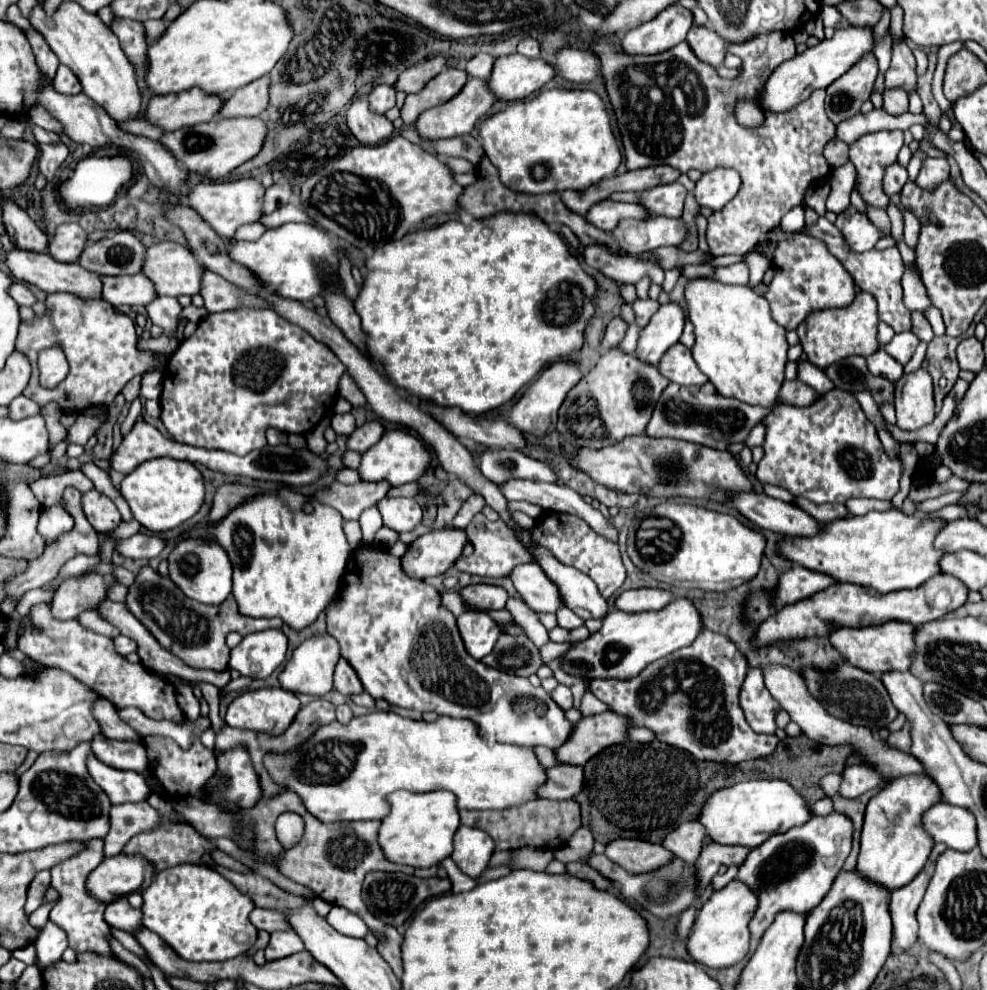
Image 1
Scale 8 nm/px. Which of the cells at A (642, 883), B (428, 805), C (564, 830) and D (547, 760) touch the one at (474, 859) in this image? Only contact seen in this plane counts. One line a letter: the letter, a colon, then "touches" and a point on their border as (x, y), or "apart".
A: apart
B: touches (452, 840)
C: touches (483, 831)
D: apart

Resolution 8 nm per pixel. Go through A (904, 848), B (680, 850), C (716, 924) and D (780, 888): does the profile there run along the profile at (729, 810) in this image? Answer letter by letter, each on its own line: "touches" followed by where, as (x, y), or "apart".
A: apart
B: touches (703, 827)
C: apart
D: touches (782, 833)

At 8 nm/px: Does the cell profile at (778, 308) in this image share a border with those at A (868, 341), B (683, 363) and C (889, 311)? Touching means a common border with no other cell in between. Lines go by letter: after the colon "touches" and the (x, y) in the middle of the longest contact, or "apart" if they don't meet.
A: touches (827, 308)
B: apart
C: touches (827, 249)

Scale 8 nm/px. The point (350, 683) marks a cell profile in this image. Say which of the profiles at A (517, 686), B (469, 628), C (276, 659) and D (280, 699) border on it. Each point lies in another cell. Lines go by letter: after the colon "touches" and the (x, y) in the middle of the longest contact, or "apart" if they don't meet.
A: touches (354, 671)
B: apart
C: apart
D: apart

